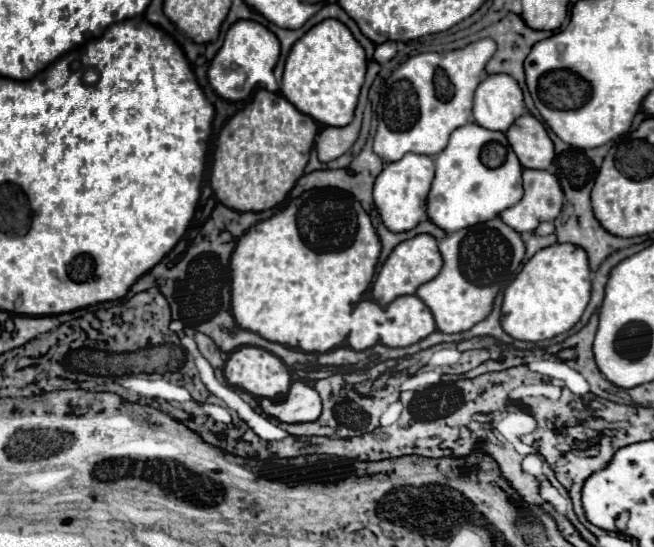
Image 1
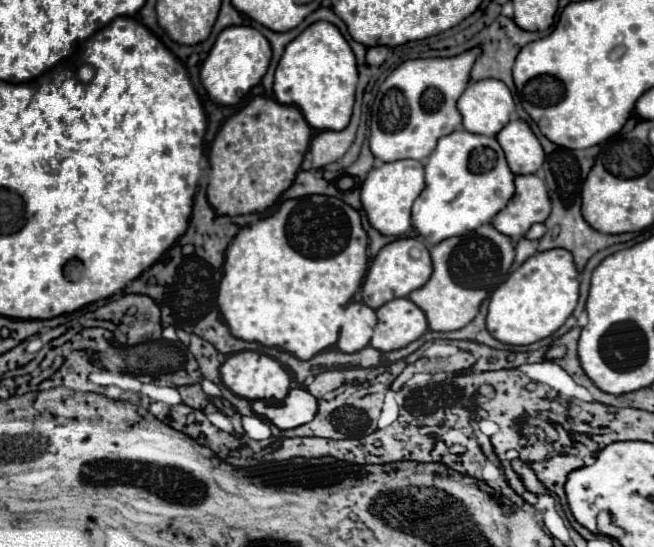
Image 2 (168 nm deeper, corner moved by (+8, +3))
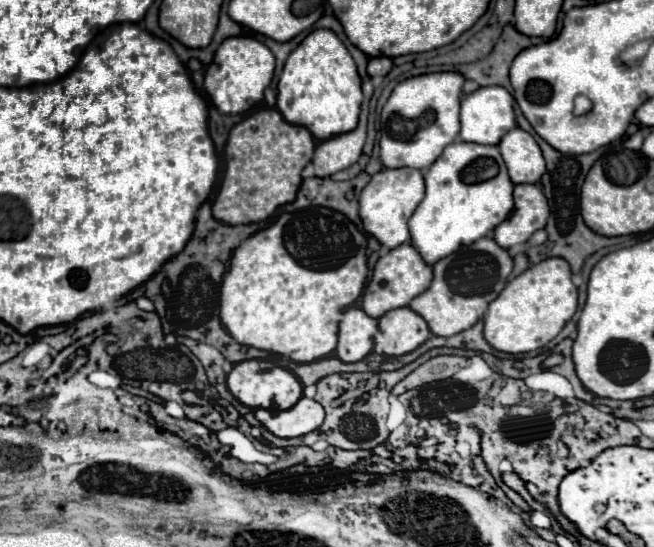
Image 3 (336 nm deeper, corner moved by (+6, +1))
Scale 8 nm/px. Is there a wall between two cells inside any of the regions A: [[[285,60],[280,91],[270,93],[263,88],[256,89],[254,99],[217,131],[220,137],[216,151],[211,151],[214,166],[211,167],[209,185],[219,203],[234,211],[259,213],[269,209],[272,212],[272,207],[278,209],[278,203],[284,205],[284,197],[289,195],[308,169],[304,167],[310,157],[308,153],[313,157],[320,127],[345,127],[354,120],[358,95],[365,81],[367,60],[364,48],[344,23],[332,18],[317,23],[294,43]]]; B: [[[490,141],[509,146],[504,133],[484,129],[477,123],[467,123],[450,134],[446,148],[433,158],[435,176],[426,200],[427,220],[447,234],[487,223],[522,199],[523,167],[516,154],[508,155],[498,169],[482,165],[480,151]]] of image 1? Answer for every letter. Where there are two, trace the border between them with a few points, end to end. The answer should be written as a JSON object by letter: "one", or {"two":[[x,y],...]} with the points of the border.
{"A":{"two":[[279,91],[289,102],[301,112],[311,116],[320,126]]},"B":"one"}

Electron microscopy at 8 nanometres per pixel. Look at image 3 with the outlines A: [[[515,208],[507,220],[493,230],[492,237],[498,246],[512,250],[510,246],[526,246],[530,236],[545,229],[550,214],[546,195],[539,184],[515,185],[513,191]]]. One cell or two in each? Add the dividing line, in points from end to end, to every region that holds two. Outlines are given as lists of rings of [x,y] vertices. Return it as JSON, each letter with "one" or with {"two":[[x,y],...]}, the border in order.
{"A":"one"}

